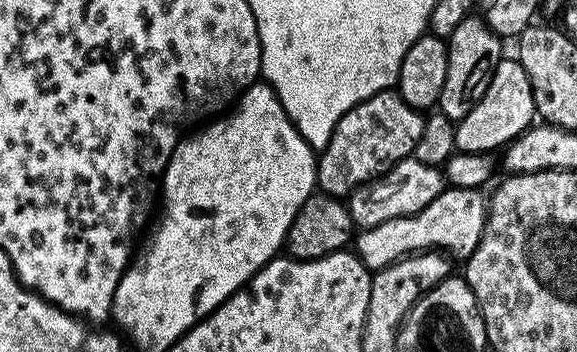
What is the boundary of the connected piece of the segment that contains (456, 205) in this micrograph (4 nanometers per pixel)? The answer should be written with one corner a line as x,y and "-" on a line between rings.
446,187
441,190
439,196
431,199
431,203
427,203
427,207
423,207
421,213
417,213
413,217
387,219
387,223
379,223
370,229
360,230
355,237
355,252
361,258
361,262
371,271
387,267
391,263
400,261
403,257
408,257
410,253
440,251
450,258
472,258
473,252
480,242
480,237
483,235
486,218
487,197
486,194
481,193
483,192
480,188

